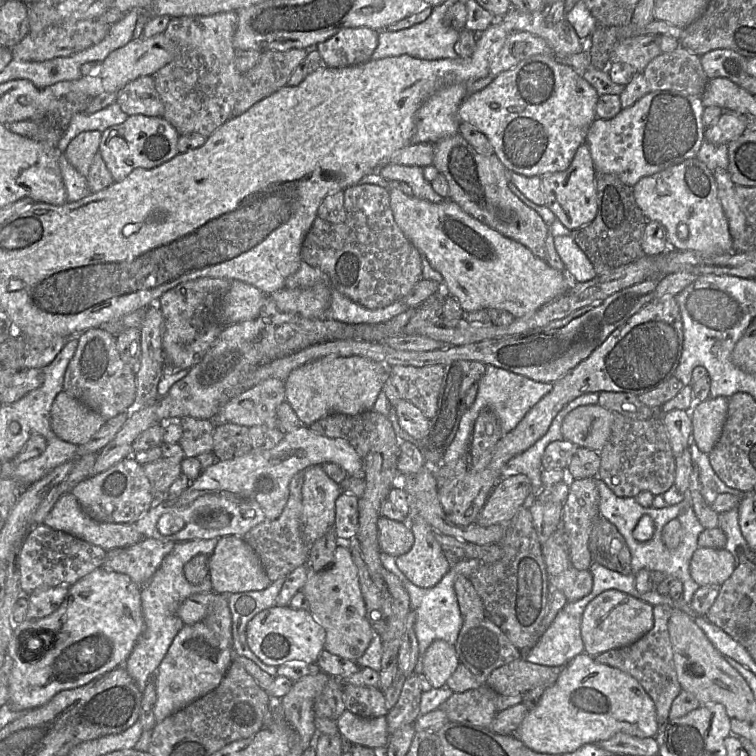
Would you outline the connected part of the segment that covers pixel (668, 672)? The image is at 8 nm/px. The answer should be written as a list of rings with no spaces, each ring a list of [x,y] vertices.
[[[653,606],[654,625],[652,629],[631,645],[611,649],[594,656],[594,660],[622,670],[634,677],[652,698],[659,724],[669,721],[669,713],[674,699],[682,690],[674,666],[668,621],[674,606]]]

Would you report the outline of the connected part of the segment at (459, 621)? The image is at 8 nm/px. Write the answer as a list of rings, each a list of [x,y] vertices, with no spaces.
[[[382,553],[380,555],[380,561],[384,568],[399,578],[409,595],[410,609],[414,612],[416,618],[415,633],[418,641],[418,658],[415,666],[415,673],[423,674],[423,655],[429,645],[437,639],[445,640],[450,644],[454,644],[462,627],[464,618],[460,612],[454,589],[456,577],[458,575],[463,575],[468,578],[470,574],[483,562],[479,559],[460,558],[460,560],[457,560],[452,564],[451,569],[435,586],[424,588],[415,585],[407,579],[407,577],[397,567],[395,557]]]

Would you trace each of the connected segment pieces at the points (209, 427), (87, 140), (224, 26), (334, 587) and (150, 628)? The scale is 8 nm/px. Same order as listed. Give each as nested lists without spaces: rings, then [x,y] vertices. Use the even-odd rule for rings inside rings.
[[[185,416],[179,423],[183,432],[178,444],[184,457],[197,457],[199,454],[212,452],[215,427],[212,420]]]
[[[96,130],[83,131],[71,140],[64,151],[67,161],[84,177],[98,152],[101,134]]]
[[[236,12],[219,13],[212,16],[182,16],[171,18],[164,34],[178,45],[178,55],[154,75],[155,88],[164,105],[163,118],[178,134],[201,134],[208,137],[219,126],[232,117],[232,110],[239,95],[242,74],[236,69],[237,50],[233,38],[237,28]]]
[[[341,542],[336,547],[330,567],[319,572],[310,571],[301,591],[308,601],[308,611],[325,630],[324,650],[352,661],[359,659],[371,643],[374,632],[367,619],[357,567],[348,544]]]
[[[203,539],[187,543],[174,544],[172,551],[165,556],[159,568],[151,579],[141,588],[141,607],[144,618],[144,628],[124,666],[143,693],[146,685],[157,671],[165,657],[174,637],[184,625],[177,611],[181,603],[194,594],[212,591],[212,582],[207,575],[199,584],[190,584],[183,572],[185,564],[197,555],[210,556],[218,539]]]

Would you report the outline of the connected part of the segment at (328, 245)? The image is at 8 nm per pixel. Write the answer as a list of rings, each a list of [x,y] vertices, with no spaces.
[[[355,184],[344,189],[345,220],[332,224],[315,218],[301,246],[301,260],[324,272],[332,290],[337,290],[353,302],[367,308],[386,307],[405,297],[422,279],[421,254],[405,237],[394,221],[389,205],[389,193],[380,186]]]

